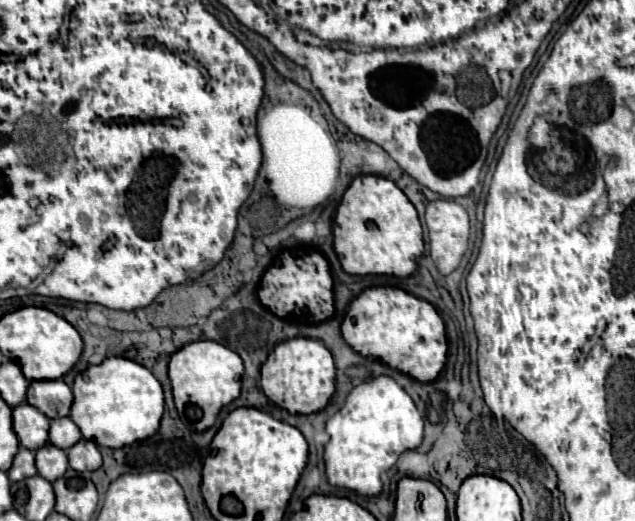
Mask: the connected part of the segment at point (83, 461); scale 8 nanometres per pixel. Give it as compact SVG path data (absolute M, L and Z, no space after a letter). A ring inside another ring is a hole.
M80 440L76 442L72 448L66 450L68 454L68 464L70 468L78 470L78 472L84 472L84 470L96 470L100 468L102 464L102 458L100 458L100 452L98 452L98 446L90 440Z

